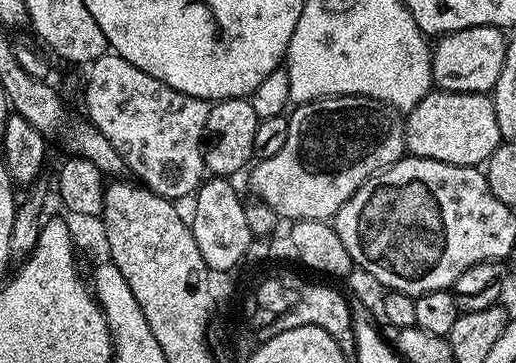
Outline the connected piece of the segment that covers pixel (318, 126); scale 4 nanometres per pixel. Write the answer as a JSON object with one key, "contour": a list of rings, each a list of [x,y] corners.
{"contour":[[[320,98],[316,102],[295,105],[293,110],[294,114],[289,115],[288,141],[284,143],[284,148],[280,148],[276,156],[261,159],[258,167],[255,165],[249,171],[253,197],[268,204],[268,208],[275,210],[279,219],[290,222],[333,219],[352,192],[364,184],[364,180],[393,162],[399,162],[407,153],[403,115],[393,106],[385,106],[374,98]]]}

